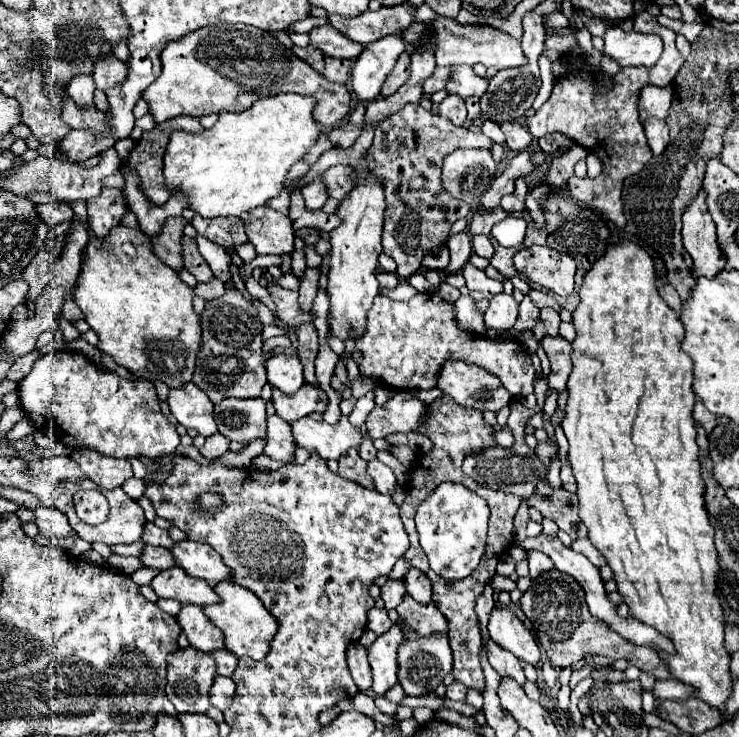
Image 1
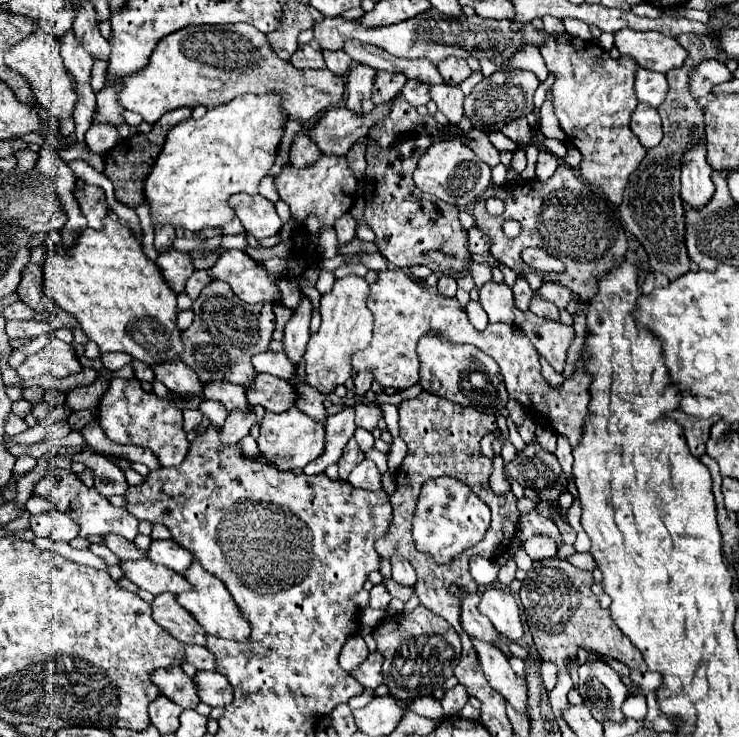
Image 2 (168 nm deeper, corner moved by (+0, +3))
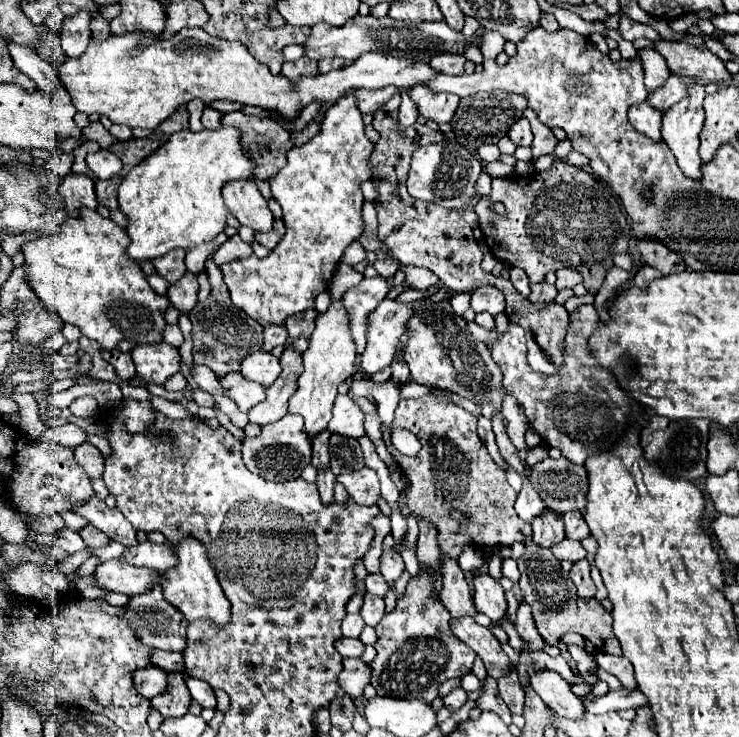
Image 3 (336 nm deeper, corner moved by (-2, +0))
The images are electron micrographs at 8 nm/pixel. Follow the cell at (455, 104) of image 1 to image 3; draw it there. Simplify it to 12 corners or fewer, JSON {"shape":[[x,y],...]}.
{"shape":[[427,86],[409,94],[419,114],[437,124],[451,122],[459,106],[457,94],[437,94]]}

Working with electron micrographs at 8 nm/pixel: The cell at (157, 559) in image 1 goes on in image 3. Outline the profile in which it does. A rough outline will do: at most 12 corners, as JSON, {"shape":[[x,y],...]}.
{"shape":[[91,526],[79,530],[87,548],[103,548],[109,538]]}

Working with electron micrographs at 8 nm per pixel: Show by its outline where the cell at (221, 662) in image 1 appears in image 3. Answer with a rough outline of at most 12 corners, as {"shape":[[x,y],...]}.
{"shape":[[155,650],[153,664],[185,672],[183,652]]}

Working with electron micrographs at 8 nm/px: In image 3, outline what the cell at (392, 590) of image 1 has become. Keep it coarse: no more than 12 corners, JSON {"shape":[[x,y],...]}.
{"shape":[[365,594],[361,616],[367,626],[377,626],[385,616],[385,602]]}

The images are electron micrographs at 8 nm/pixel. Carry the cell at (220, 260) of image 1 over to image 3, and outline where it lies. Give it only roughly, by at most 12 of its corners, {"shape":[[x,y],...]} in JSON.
{"shape":[[355,94],[271,180],[287,232],[221,266],[237,308],[285,324],[361,234],[373,144]]}

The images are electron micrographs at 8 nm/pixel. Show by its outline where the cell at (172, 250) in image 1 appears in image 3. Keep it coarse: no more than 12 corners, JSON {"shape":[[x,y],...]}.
{"shape":[[189,272],[169,284],[171,304],[189,312],[197,304],[197,278]]}

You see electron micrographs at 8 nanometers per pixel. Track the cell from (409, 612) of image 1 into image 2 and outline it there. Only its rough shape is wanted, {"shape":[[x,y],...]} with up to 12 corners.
{"shape":[[383,579],[393,597],[407,601],[411,587],[399,585],[393,579]]}

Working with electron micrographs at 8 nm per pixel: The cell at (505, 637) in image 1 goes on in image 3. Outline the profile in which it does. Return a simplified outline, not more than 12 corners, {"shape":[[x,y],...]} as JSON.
{"shape":[[475,576],[475,608],[493,624],[507,616],[505,592]]}

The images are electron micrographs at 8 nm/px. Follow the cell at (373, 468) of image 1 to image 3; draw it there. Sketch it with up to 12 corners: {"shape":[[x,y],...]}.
{"shape":[[371,468],[337,476],[347,494],[363,506],[379,498],[379,478]]}

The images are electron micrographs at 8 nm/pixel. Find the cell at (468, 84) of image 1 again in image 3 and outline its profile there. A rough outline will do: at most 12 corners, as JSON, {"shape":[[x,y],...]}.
{"shape":[[439,54],[429,64],[443,74],[465,72],[465,56]]}

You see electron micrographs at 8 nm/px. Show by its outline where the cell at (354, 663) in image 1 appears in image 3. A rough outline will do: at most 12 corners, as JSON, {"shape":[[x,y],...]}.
{"shape":[[355,638],[337,640],[343,658],[361,658],[365,644]]}

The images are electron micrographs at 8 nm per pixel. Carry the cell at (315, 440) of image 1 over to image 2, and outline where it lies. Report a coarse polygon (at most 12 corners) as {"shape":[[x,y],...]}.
{"shape":[[297,411],[261,419],[257,445],[279,471],[323,453],[325,427]]}

